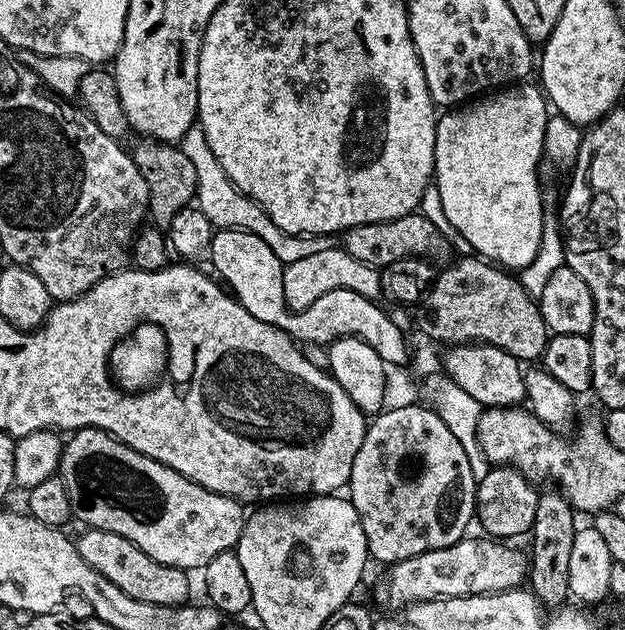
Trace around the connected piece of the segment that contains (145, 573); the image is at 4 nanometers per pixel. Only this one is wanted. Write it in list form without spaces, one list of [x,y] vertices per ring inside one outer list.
[[[91,528],[83,531],[81,538],[75,539],[78,552],[94,572],[102,572],[110,584],[118,584],[126,596],[134,596],[134,600],[146,600],[146,604],[158,604],[159,606],[174,606],[187,603],[189,575],[183,570],[158,564],[142,548],[138,548],[130,540],[118,536],[114,532],[94,530]]]

